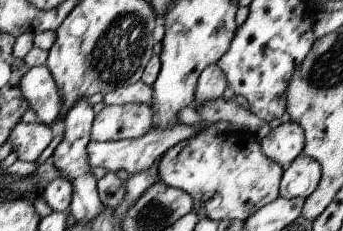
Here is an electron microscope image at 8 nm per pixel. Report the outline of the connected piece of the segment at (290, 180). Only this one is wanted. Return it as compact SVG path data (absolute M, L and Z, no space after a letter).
M300 153L290 167L283 171L279 193L283 198L306 199L318 185L321 178L320 164Z

